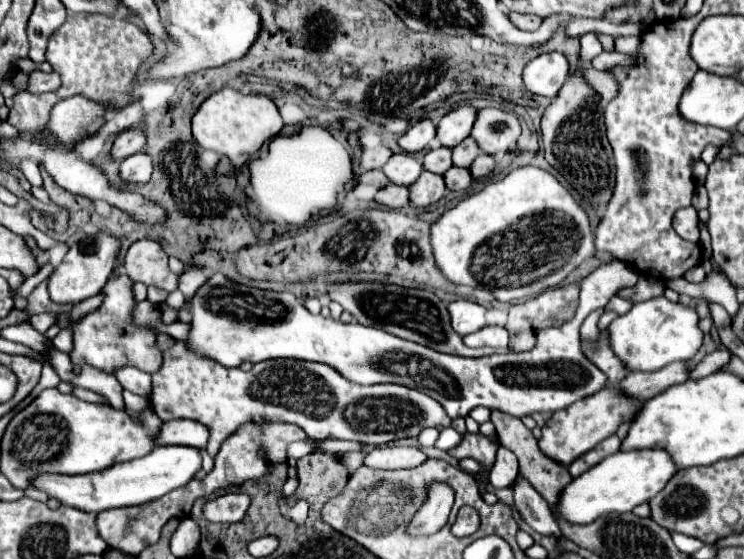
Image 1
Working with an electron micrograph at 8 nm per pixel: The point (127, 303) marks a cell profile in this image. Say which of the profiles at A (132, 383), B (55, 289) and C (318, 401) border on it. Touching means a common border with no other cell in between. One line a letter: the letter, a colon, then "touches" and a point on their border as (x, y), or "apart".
A: touches (122, 367)
B: touches (107, 280)
C: touches (160, 365)

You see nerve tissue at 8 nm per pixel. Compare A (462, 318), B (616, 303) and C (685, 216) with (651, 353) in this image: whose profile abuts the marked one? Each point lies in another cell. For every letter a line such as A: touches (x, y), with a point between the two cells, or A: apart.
A: apart
B: touches (628, 311)
C: apart

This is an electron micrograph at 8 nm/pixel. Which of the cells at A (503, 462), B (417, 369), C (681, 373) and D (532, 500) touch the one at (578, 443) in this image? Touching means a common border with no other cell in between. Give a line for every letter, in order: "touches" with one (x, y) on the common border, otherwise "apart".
A: apart
B: touches (579, 400)
C: touches (628, 395)
D: apart

